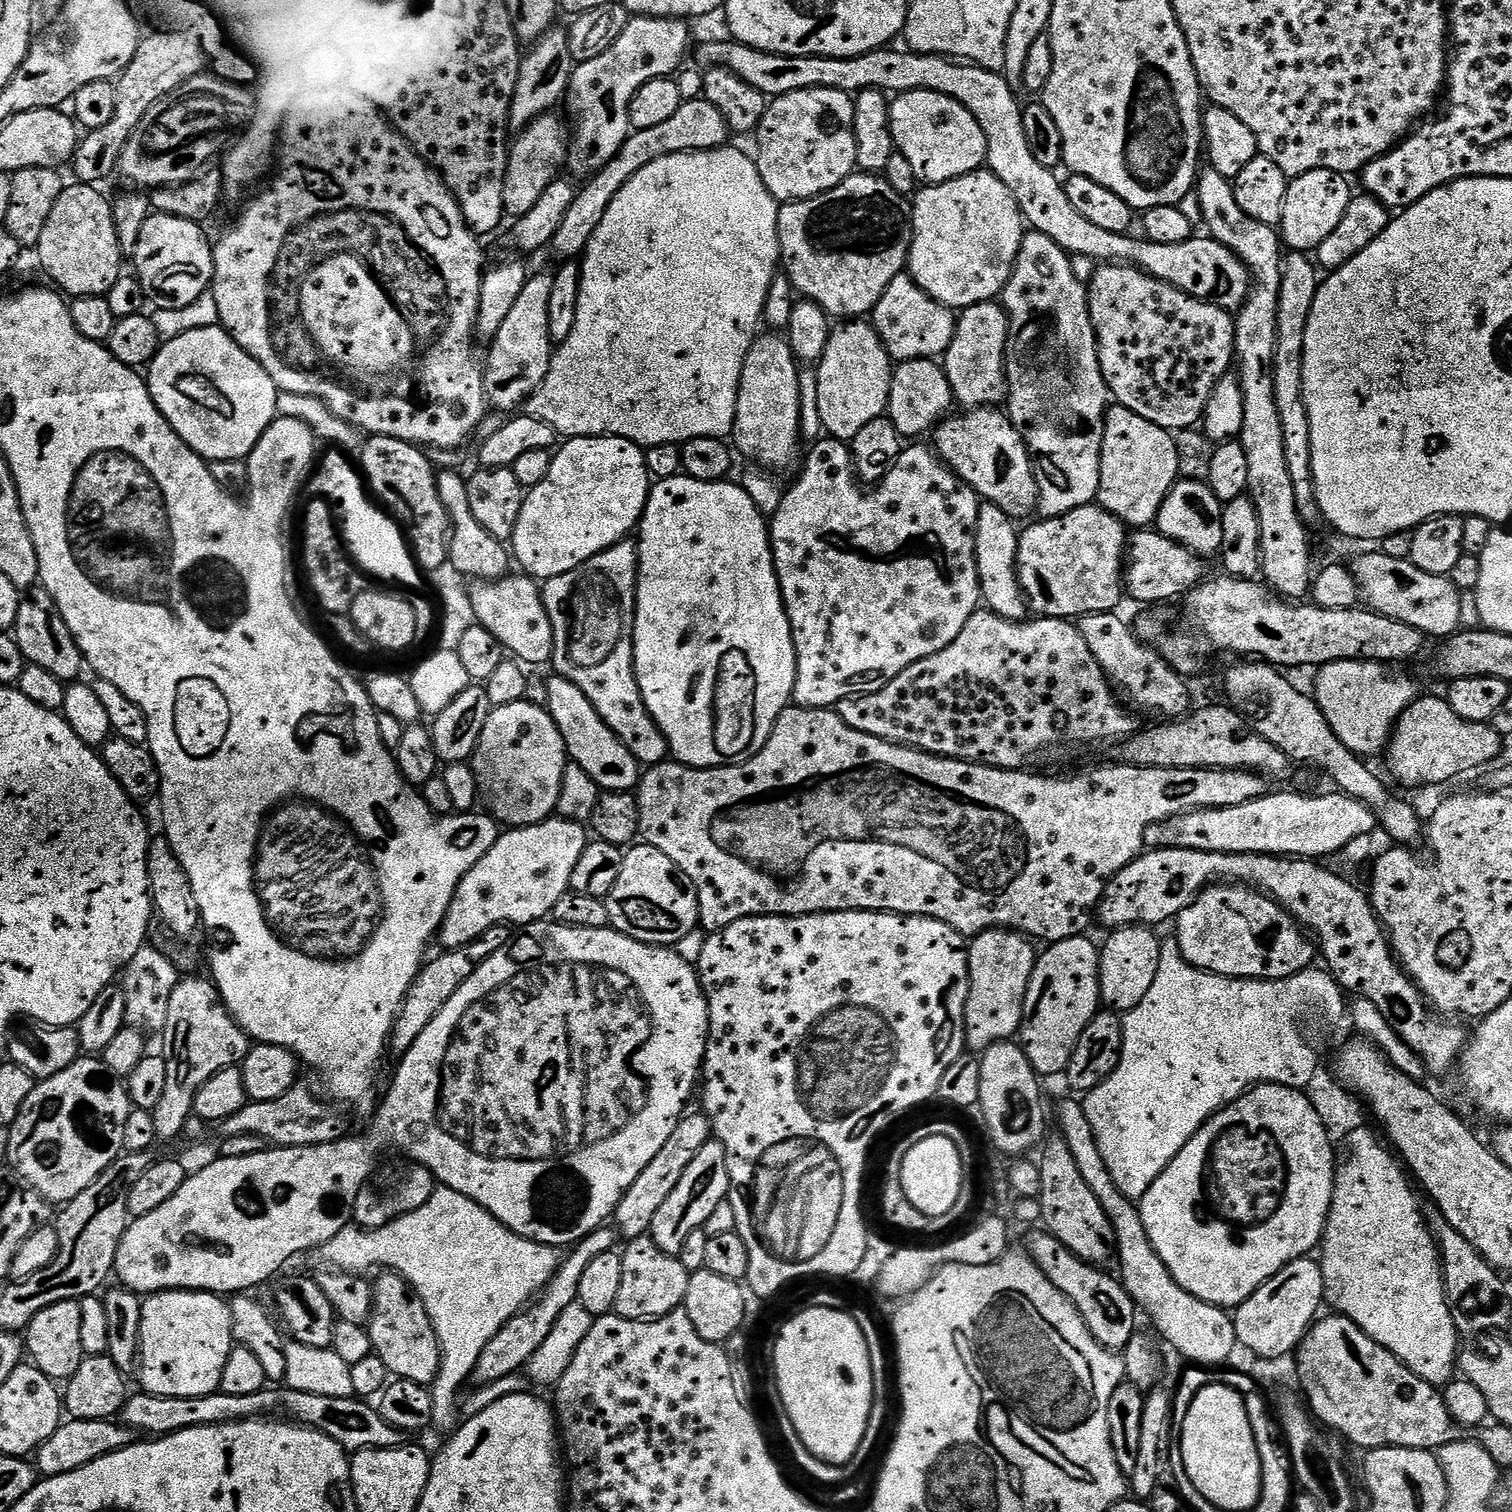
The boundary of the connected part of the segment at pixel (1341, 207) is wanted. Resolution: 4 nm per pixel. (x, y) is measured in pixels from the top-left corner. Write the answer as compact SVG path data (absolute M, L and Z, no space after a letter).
M1325 168L1310 170L1289 179L1286 206L1278 231L1283 243L1293 253L1311 253L1322 242L1326 242L1330 234L1334 234L1334 229L1338 227L1338 222L1342 222L1342 214L1346 214L1346 206L1350 206L1354 195L1354 189L1348 185L1348 180L1347 175Z

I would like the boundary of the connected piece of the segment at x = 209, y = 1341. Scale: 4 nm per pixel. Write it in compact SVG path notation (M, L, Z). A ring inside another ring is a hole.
M195 1290L151 1293L142 1303L139 1387L155 1396L170 1398L198 1398L215 1392L233 1347L232 1312L217 1293Z

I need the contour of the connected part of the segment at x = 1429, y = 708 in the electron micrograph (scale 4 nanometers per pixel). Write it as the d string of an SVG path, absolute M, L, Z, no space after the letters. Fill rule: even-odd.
M1424 696L1412 701L1412 704L1402 713L1392 729L1392 739L1388 741L1386 757L1392 767L1392 776L1400 784L1408 788L1416 788L1419 784L1444 784L1463 772L1472 772L1483 764L1488 764L1500 752L1502 737L1492 728L1491 723L1470 722L1466 718L1458 718L1448 705L1447 699L1440 696Z

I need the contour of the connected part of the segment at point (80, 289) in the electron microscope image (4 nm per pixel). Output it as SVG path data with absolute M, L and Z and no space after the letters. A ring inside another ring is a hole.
M79 182L65 186L58 202L54 202L54 210L50 210L50 218L46 218L42 238L38 238L34 249L40 268L53 280L51 283L72 298L107 297L122 274L122 253L112 217L113 201L107 200L100 191L99 187Z

